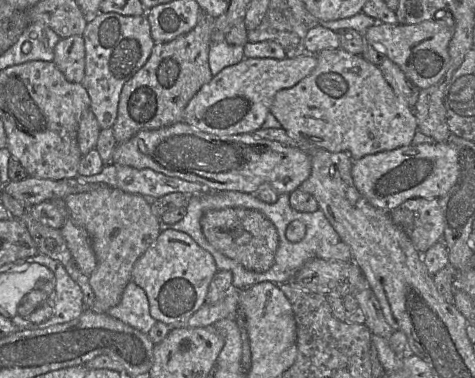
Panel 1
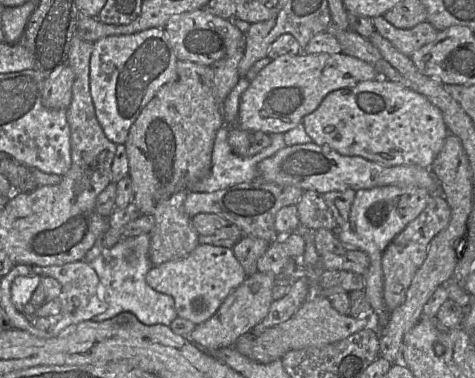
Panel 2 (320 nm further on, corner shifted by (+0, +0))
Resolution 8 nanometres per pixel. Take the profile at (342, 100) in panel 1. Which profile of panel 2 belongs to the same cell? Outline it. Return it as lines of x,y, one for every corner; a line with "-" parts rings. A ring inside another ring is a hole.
382,77
329,93
315,111
303,118
302,124
315,144
328,146
343,156
359,156
382,166
430,168
449,134
436,106
424,96

